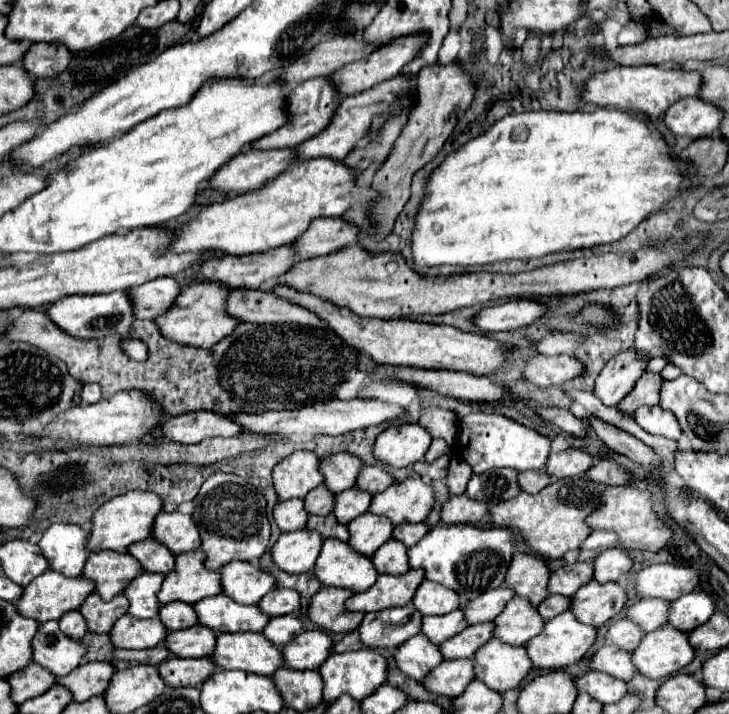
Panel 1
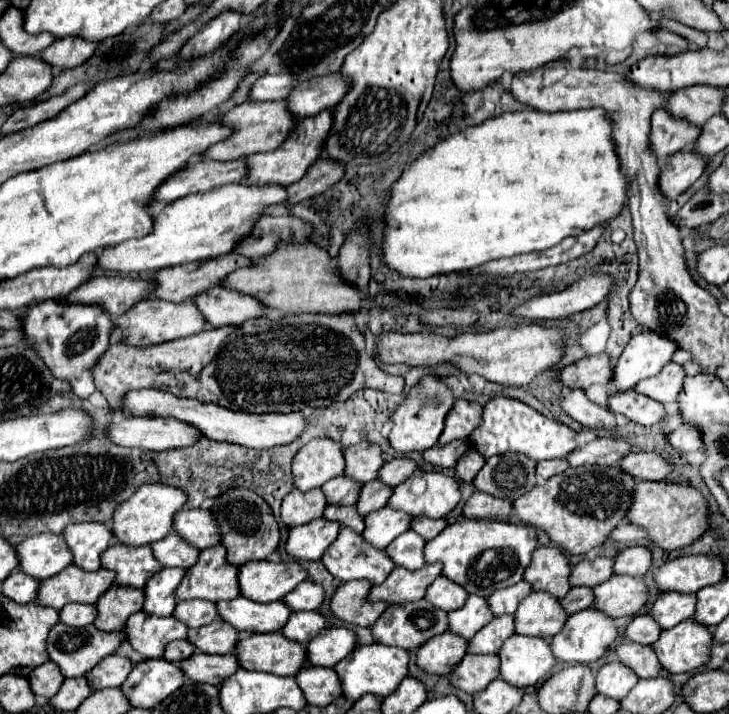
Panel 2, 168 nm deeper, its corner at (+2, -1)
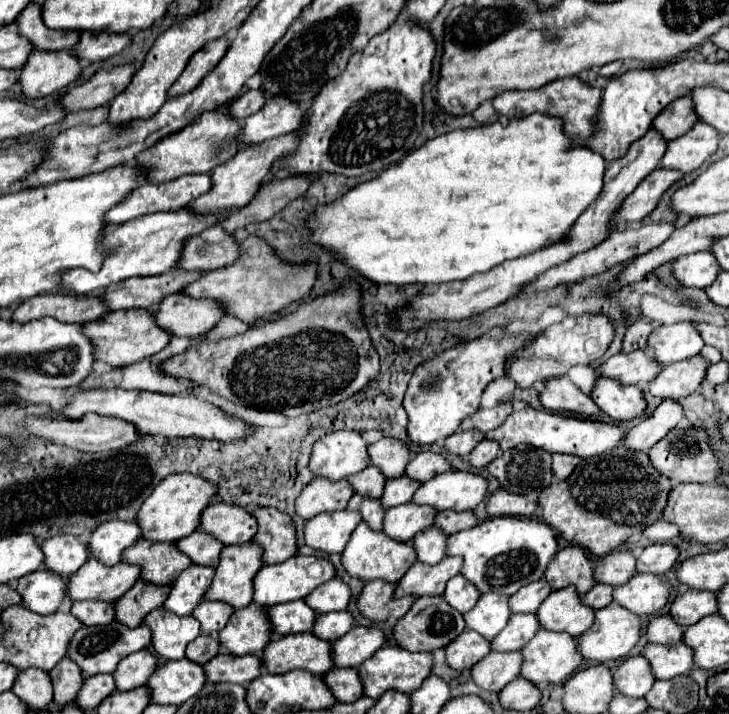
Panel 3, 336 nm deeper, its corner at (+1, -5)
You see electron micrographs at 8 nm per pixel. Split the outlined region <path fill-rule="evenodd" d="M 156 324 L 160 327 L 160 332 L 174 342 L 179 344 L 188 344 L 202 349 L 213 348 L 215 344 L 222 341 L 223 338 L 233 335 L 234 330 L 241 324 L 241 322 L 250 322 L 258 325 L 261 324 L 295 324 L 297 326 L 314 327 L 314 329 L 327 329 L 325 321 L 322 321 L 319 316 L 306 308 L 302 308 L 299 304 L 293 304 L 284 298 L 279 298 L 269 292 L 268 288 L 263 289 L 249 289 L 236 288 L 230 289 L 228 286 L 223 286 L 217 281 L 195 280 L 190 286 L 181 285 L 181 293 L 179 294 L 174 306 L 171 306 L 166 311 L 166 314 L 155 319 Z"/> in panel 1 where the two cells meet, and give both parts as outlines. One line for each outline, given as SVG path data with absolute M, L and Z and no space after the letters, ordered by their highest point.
M195 280L190 286L181 285L181 293L179 294L174 306L166 311L166 314L155 319L156 324L160 327L160 332L174 342L179 344L188 344L202 349L213 348L215 344L222 341L223 338L233 335L234 330L241 324L238 318L233 318L227 313L227 298L229 298L231 289L223 286L217 281Z
M268 288L231 289L227 298L227 313L241 322L261 324L295 324L327 329L325 321L299 304L293 304L269 292Z

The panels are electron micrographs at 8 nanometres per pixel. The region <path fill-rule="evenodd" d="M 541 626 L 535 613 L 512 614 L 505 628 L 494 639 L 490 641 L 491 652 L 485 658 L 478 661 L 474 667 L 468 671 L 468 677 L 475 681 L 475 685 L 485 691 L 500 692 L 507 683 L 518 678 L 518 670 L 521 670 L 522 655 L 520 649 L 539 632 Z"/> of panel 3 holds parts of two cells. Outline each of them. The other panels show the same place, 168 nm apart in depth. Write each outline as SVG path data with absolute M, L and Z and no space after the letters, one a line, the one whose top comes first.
M535 613L512 614L505 628L490 641L491 652L518 651L539 632L541 626Z
M518 651L489 652L468 671L468 677L485 691L500 692L507 683L518 678L522 655Z

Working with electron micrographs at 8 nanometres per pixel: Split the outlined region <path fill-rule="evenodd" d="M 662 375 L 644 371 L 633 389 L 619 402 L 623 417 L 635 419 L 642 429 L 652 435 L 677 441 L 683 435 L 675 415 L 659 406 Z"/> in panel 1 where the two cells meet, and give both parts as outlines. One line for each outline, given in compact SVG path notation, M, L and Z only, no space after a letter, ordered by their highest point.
M644 371L642 377L635 382L633 389L619 402L619 412L623 417L635 419L635 411L639 406L659 405L659 393L662 375Z
M659 405L639 406L635 411L635 422L649 434L660 435L666 439L677 441L683 435L675 415Z

